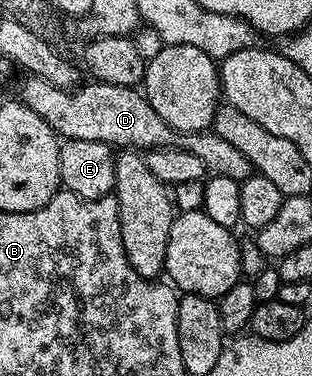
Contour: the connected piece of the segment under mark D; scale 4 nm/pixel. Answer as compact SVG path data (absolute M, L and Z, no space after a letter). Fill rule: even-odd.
M28 75L20 87L19 102L25 103L50 129L56 131L61 140L77 139L78 141L102 141L109 143L113 149L139 149L149 151L155 147L181 147L194 157L199 157L205 172L222 177L248 179L253 169L244 154L234 149L227 141L222 141L216 132L206 131L176 131L150 105L143 90L136 87L123 87L95 81L85 82L71 91L58 89L58 85L50 85L50 81L42 81L36 75Z

